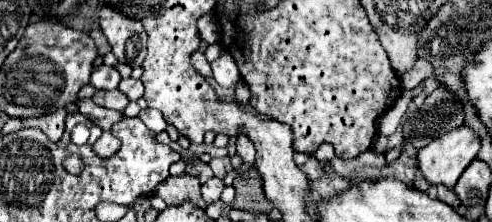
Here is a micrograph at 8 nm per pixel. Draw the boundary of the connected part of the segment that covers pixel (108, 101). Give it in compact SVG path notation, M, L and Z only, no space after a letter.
M113 89L113 91L95 91L93 101L97 105L101 105L101 107L115 109L115 111L123 111L127 107L127 103L129 103L129 99L119 89Z

